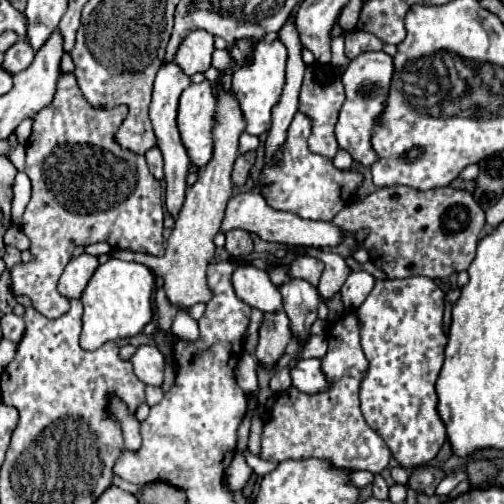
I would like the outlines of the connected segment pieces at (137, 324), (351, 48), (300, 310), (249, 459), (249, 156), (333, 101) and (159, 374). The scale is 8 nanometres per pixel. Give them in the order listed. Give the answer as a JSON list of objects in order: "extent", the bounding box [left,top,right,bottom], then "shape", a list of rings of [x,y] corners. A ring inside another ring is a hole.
[{"extent":[81,258,155,350],"shape":[[[109,258],[101,264],[93,278],[89,280],[81,302],[83,302],[83,332],[81,332],[81,348],[97,350],[109,340],[131,338],[143,330],[143,326],[151,320],[151,298],[155,290],[153,272],[139,262],[125,262],[117,258]]]},{"extent":[345,30,383,60],"shape":[[[351,30],[345,34],[345,56],[351,60],[363,52],[369,50],[381,50],[383,42],[369,32],[359,32],[359,30]]]},{"extent":[281,280,319,342],"shape":[[[291,280],[281,288],[285,312],[291,320],[291,330],[299,340],[305,342],[311,324],[317,320],[319,306],[319,290],[307,280]]]},{"extent":[243,450,275,476],"shape":[[[247,450],[247,454],[243,454],[245,456],[245,462],[255,470],[255,474],[259,474],[259,476],[265,476],[267,472],[271,472],[273,468],[275,468],[275,464],[273,462],[267,462],[267,460],[261,460],[259,456],[253,456],[249,450]]]},{"extent":[233,152,255,186],"shape":[[[255,152],[241,154],[241,156],[235,160],[235,168],[233,168],[233,184],[235,184],[235,186],[243,186],[243,184],[247,182],[253,164],[255,164]]]},{"extent":[299,64,345,160],"shape":[[[309,64],[307,66],[307,72],[305,72],[301,96],[299,96],[299,102],[301,102],[299,110],[303,114],[307,114],[307,118],[311,120],[311,136],[307,140],[309,150],[313,150],[315,154],[321,154],[321,156],[325,156],[329,160],[333,160],[335,154],[337,154],[337,150],[339,150],[337,138],[333,134],[333,128],[335,128],[335,122],[337,122],[337,116],[339,116],[339,110],[341,110],[343,100],[345,100],[345,92],[343,92],[343,84],[341,84],[339,72],[335,72],[335,70],[323,72],[321,66]],[[323,74],[329,74],[329,78],[323,80]]]},{"extent":[131,346,165,386],"shape":[[[139,346],[139,350],[131,358],[133,370],[137,378],[151,386],[163,384],[163,372],[165,372],[165,356],[159,352],[157,346]]]}]

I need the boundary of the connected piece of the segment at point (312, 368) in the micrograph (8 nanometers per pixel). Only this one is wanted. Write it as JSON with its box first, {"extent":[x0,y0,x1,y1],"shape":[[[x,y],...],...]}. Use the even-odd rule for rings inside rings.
{"extent":[291,358,327,394],"shape":[[[305,358],[291,368],[291,380],[293,386],[299,388],[301,392],[315,394],[321,390],[327,390],[327,380],[321,372],[321,360],[319,358]]]}

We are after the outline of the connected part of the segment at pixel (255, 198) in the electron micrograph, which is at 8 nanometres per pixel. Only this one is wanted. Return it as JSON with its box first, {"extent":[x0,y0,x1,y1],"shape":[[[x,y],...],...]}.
{"extent":[221,192,343,248],"shape":[[[243,192],[243,194],[233,196],[227,202],[227,212],[225,212],[225,218],[221,224],[221,232],[229,232],[235,228],[257,234],[261,240],[267,240],[267,242],[293,244],[293,246],[315,246],[315,248],[337,246],[341,242],[341,236],[343,236],[343,232],[337,226],[333,226],[331,222],[305,220],[305,218],[299,218],[297,214],[279,212],[279,210],[271,208],[259,192]]]}

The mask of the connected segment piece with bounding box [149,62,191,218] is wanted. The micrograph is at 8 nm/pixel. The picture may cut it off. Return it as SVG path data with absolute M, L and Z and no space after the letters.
M175 62L163 64L161 70L157 72L157 78L155 78L153 100L151 100L151 108L149 108L149 118L151 118L151 124L153 124L153 132L157 136L157 146L163 152L163 160L165 160L165 184L167 184L165 204L167 204L167 210L173 218L179 214L179 210L183 206L183 198L185 198L185 192L187 192L187 176L189 176L189 166L191 166L191 160L187 156L187 150L185 150L185 146L181 142L181 136L179 136L179 130L177 130L179 96L189 84L191 84L189 76L185 76L183 70Z

